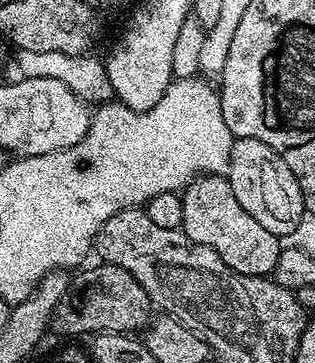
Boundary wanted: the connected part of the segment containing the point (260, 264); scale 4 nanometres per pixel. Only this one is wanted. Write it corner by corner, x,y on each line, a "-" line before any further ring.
199,175
191,178
181,192
184,221
181,230
193,243
204,245
224,261
228,269
241,275
266,277
273,272
276,257
280,257
283,244
279,236
268,233
260,221
254,220
232,193
232,185
225,175

